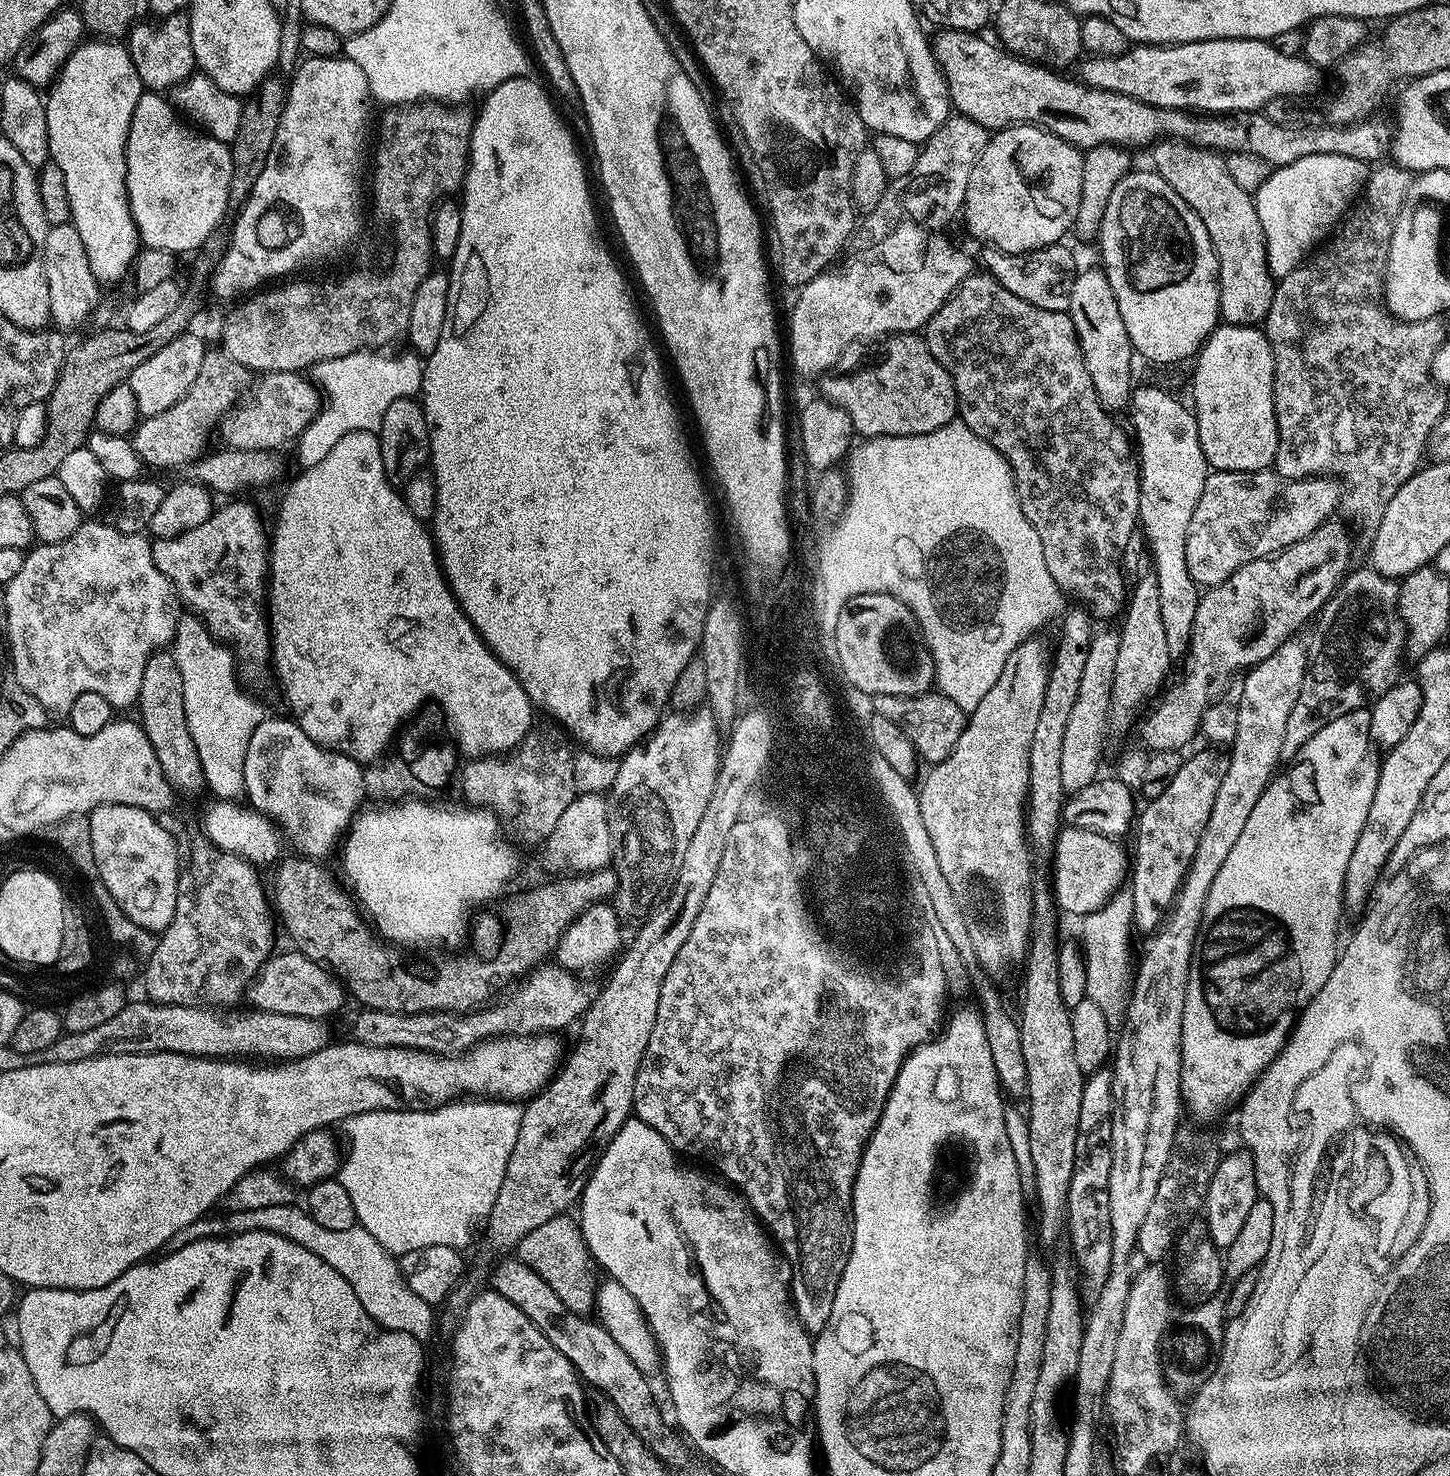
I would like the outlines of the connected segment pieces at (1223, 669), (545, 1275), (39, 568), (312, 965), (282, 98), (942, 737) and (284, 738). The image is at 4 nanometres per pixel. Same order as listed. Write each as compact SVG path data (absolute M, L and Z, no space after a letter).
M1332 523L1321 524L1309 536L1294 542L1274 556L1267 556L1265 560L1255 560L1242 566L1237 572L1230 574L1226 582L1211 585L1205 591L1208 593L1205 596L1203 593L1197 599L1187 651L1182 660L1184 677L1181 678L1180 684L1169 683L1159 693L1155 701L1157 704L1145 714L1144 721L1142 721L1143 716L1139 721L1140 736L1144 739L1142 744L1145 749L1152 752L1184 750L1192 739L1197 739L1202 714L1235 677L1232 675L1240 671L1243 673L1256 664L1261 664L1266 658L1270 658L1270 654L1274 654L1274 650L1278 650L1282 642L1293 639L1297 635L1296 631L1308 619L1309 623L1319 613L1350 568L1348 555L1351 554L1352 548L1348 545L1343 530Z
M571 1215L555 1216L550 1218L550 1222L542 1222L542 1226L538 1226L538 1230L530 1230L526 1234L526 1238L522 1238L518 1245L518 1258L530 1270L538 1273L542 1278L542 1282L546 1282L550 1286L550 1290L554 1290L554 1294L558 1294L558 1298L562 1298L562 1302L566 1302L566 1306L570 1306L570 1310L581 1314L588 1314L596 1307L596 1290L598 1276L592 1273L594 1269L594 1261L592 1255L588 1253L586 1242L580 1233L580 1225L575 1219L571 1220Z
M111 522L104 524L81 523L77 532L66 542L57 544L37 543L25 555L22 562L22 570L18 570L16 577L3 589L3 596L6 598L6 618L8 619L8 655L12 661L12 673L18 678L22 690L26 690L34 699L44 707L49 717L67 718L70 714L70 706L82 694L102 694L106 702L110 702L113 709L128 708L137 703L142 690L142 674L146 670L146 662L154 652L167 649L176 638L176 622L178 619L178 597L170 578L154 566L152 557L152 540L147 535L122 534Z
M287 950L279 956L273 954L268 957L267 962L260 968L260 973L252 981L246 996L250 1001L251 1007L262 1012L273 1012L274 1014L294 1014L295 1016L305 1016L315 1020L324 1020L332 1016L346 1001L346 989L339 979L325 965L318 964L316 961L306 958L300 952Z
M270 74L249 92L242 103L242 122L238 122L238 134L230 145L232 150L232 177L230 178L229 205L243 206L248 195L254 190L254 182L266 170L266 158L274 146L278 134L278 122L282 118L284 103L288 97L285 81L280 81L276 74Z
M936 690L926 695L907 697L876 695L873 697L873 711L891 720L913 744L917 755L929 765L940 764L949 756L954 742L960 737L960 731L967 724L968 717L949 696Z
M265 718L260 725L254 730L254 734L250 734L250 746L246 746L246 770L244 771L244 796L247 803L255 808L257 812L263 816L269 816L271 820L278 825L281 833L297 848L297 853L303 854L308 858L317 858L316 856L328 856L337 851L338 845L343 841L351 823L352 817L356 815L361 807L360 799L365 799L363 774L364 768L354 758L343 756L341 752L331 752L329 748L323 748L320 744L314 742L314 738L310 738L310 734L306 734L306 730L302 730L296 725L295 719L288 720L272 720Z

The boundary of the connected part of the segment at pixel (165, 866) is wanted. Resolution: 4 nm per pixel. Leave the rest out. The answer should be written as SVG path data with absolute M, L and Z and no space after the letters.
M100 804L86 817L94 862L114 902L118 902L130 922L138 922L138 926L157 934L164 932L174 918L182 871L182 853L176 848L177 837L169 834L153 813L138 806Z

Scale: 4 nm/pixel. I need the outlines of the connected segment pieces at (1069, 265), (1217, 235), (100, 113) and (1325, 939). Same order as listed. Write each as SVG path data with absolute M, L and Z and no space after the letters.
M1067 243L1051 244L1033 252L1003 252L1001 248L981 247L980 260L983 271L989 272L1010 294L1018 294L1022 302L1030 302L1042 310L1067 312L1070 290L1076 281L1078 265L1067 248Z
M1171 138L1155 141L1150 151L1151 167L1202 218L1202 226L1210 234L1220 275L1220 320L1226 324L1263 325L1270 310L1274 278L1268 273L1262 222L1258 222L1253 193L1242 190L1230 178L1219 151Z
M92 38L81 43L70 54L62 66L46 96L46 126L48 127L48 155L51 163L66 174L66 194L70 194L71 223L78 230L78 238L86 246L86 256L90 258L90 270L101 285L116 284L131 273L136 263L136 253L140 251L140 235L128 205L126 190L126 142L130 134L130 122L134 118L134 106L146 89L134 70L127 47L123 43L108 38Z
M1361 710L1342 714L1342 718L1334 718L1334 722L1326 722L1310 742L1306 742L1296 751L1284 773L1273 775L1264 793L1254 802L1254 810L1250 810L1250 818L1246 818L1246 826L1238 842L1234 842L1234 850L1222 862L1222 870L1214 878L1210 890L1204 899L1204 909L1198 926L1190 974L1186 982L1186 1002L1182 1010L1182 1078L1180 1079L1180 1098L1185 1109L1188 1108L1200 1120L1212 1120L1219 1112L1224 1112L1228 1104L1235 1105L1244 1099L1252 1083L1266 1070L1269 1062L1275 1058L1296 1024L1298 1013L1326 986L1326 978L1334 970L1338 959L1336 935L1340 932L1340 912L1344 902L1344 879L1346 866L1350 866L1350 854L1354 854L1354 846L1358 843L1358 834L1362 834L1362 822L1366 822L1366 814L1370 814L1370 802L1374 802L1374 786L1376 772L1360 772L1368 764L1368 712Z

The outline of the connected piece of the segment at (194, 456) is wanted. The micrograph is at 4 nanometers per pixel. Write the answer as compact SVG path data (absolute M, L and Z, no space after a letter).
M205 351L202 370L198 370L198 378L194 378L194 386L190 386L188 393L174 406L170 406L170 410L143 417L132 431L130 439L141 465L180 470L185 464L195 463L205 455L204 443L208 440L208 431L211 428L213 431L241 403L249 388L248 369L238 366L238 362L225 356L223 351Z

